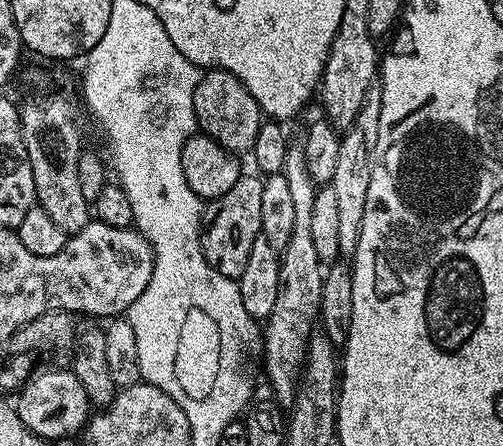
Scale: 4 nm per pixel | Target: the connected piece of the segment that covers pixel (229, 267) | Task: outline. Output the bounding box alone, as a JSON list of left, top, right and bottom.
[202,174,264,280]

